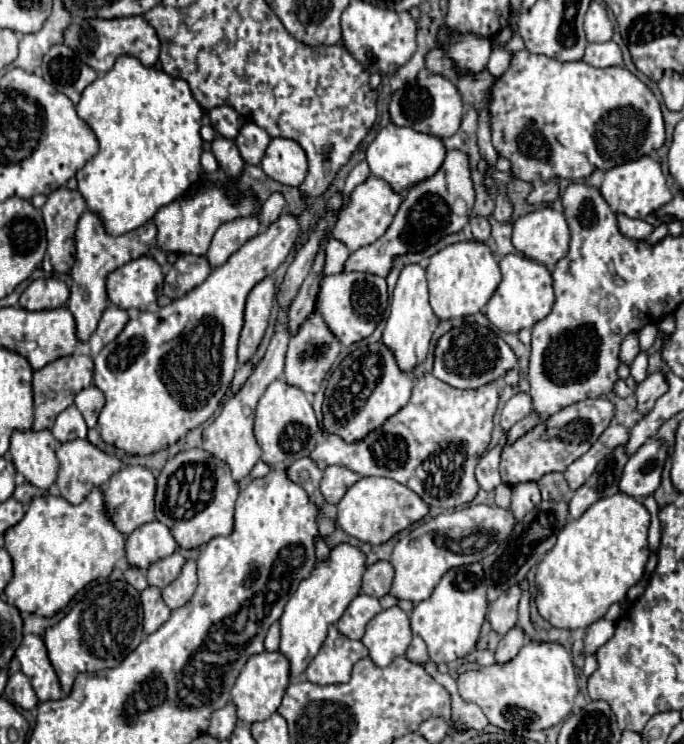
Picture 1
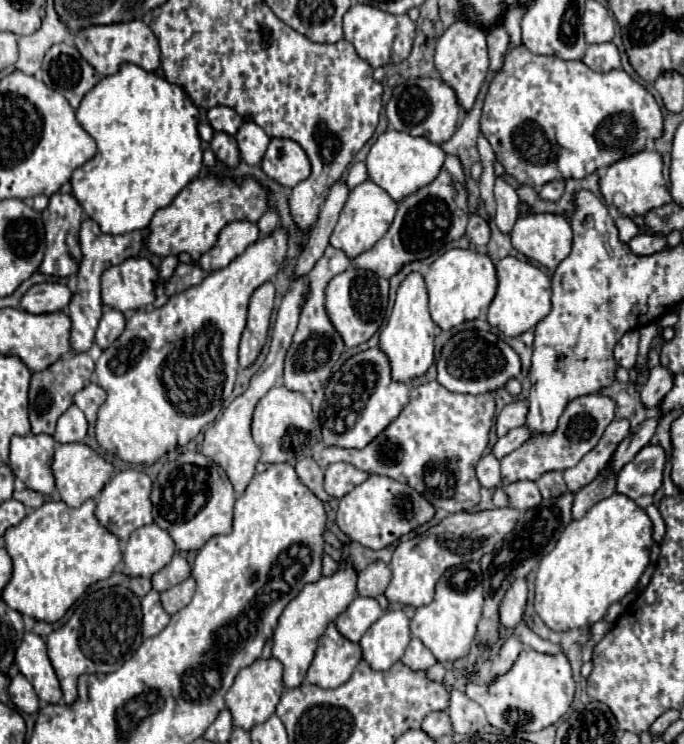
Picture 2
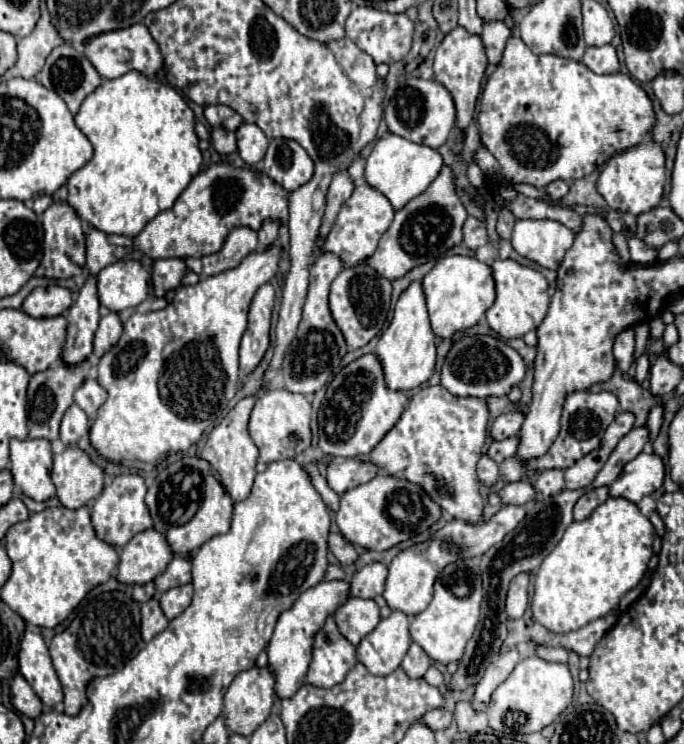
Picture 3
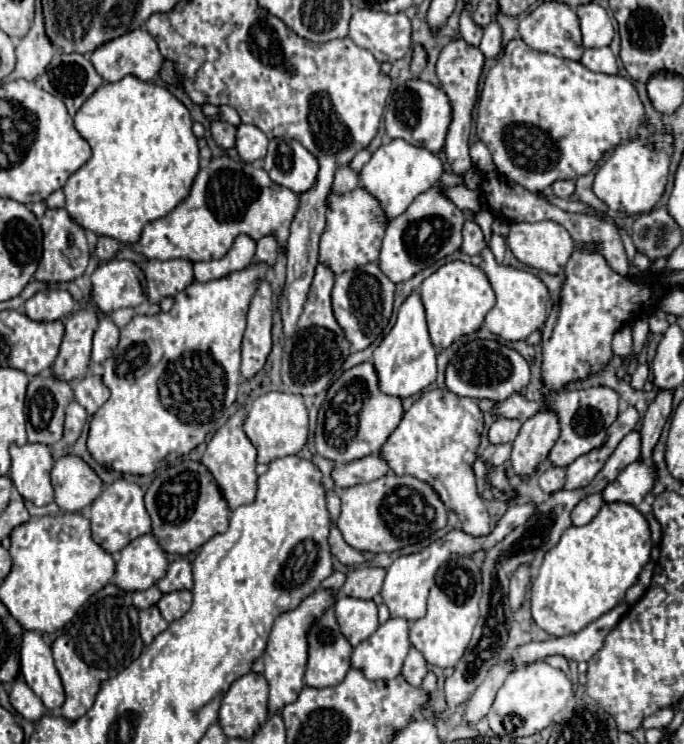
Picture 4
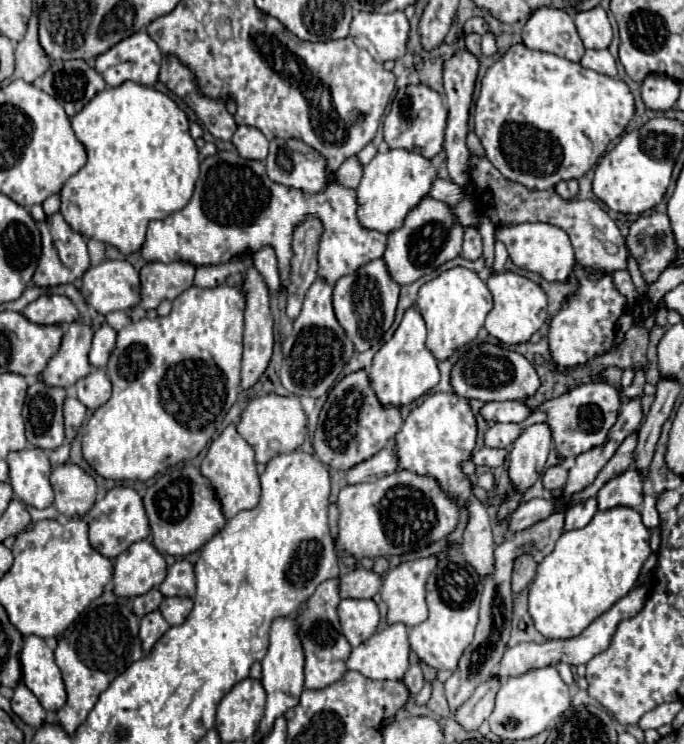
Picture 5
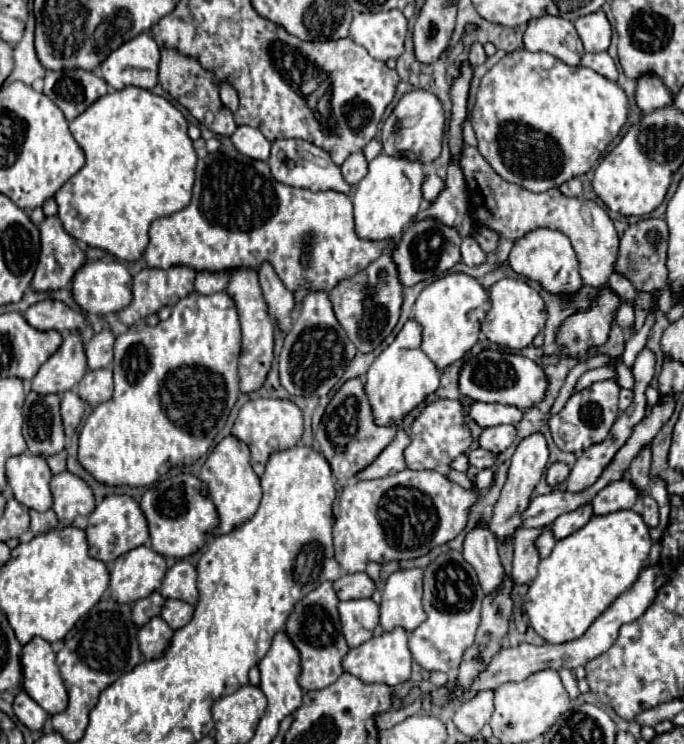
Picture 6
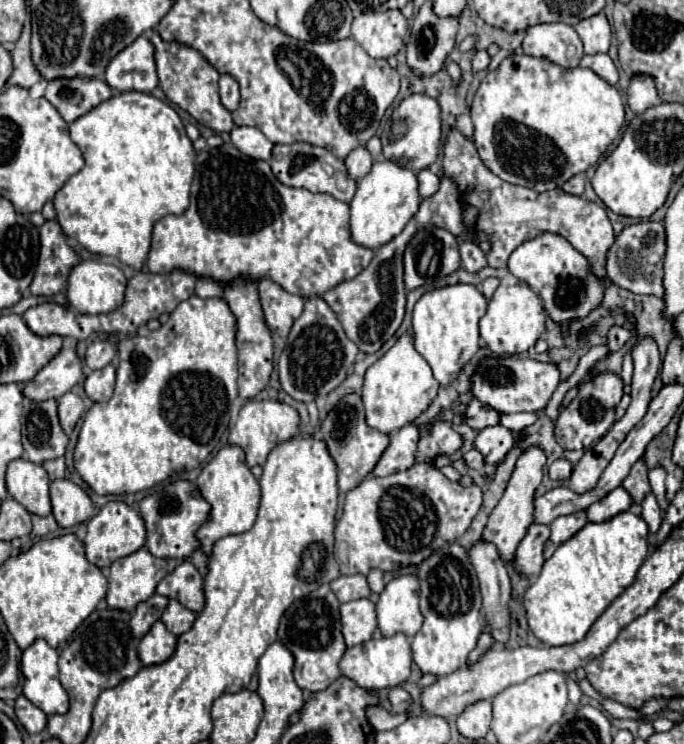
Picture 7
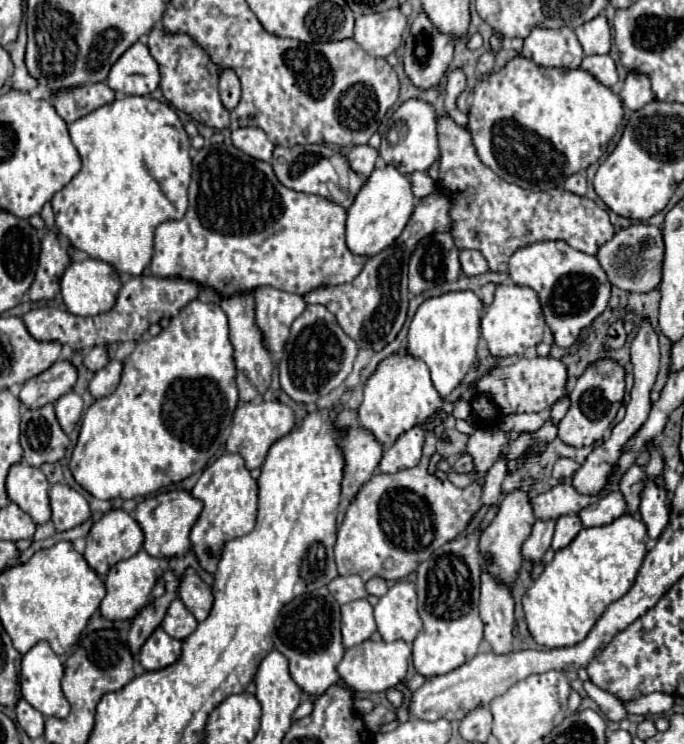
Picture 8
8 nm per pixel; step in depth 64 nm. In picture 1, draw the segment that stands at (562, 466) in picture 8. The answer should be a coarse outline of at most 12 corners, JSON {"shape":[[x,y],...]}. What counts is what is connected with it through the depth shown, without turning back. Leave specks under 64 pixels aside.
{"shape":[[562,472],[538,480],[544,500],[570,500]]}

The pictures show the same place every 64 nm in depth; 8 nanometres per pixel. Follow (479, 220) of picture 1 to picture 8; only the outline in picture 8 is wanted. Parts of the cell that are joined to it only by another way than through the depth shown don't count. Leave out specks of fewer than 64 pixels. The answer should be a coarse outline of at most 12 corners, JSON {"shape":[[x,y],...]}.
{"shape":[[462,250],[464,276],[488,272],[486,258],[478,250]]}

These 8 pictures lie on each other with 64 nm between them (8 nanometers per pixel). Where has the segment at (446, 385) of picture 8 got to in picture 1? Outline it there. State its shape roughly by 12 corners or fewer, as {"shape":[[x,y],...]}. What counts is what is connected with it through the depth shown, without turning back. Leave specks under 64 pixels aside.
{"shape":[[482,242],[450,244],[426,268],[438,320],[480,312],[500,284]]}

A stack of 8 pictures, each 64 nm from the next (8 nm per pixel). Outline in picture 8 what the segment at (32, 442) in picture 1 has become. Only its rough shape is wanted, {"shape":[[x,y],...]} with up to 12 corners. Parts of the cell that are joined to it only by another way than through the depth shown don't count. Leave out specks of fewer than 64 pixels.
{"shape":[[14,464],[10,502],[34,524],[50,520],[50,484],[38,468]]}

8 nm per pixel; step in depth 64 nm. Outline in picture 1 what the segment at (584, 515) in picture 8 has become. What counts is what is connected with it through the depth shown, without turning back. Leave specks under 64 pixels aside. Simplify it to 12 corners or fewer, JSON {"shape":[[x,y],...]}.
{"shape":[[648,440],[628,458],[620,492],[642,498],[660,486],[666,444]]}

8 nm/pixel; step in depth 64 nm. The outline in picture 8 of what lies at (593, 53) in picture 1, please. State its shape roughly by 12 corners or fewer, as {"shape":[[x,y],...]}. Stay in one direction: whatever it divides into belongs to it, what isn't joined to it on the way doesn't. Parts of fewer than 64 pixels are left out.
{"shape":[[588,56],[580,68],[606,88],[618,82],[616,64],[606,56]]}

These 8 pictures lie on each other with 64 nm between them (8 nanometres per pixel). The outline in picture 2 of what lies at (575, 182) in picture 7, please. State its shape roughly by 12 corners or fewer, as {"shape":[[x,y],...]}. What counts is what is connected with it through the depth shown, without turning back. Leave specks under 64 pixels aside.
{"shape":[[552,180],[540,190],[544,200],[560,200],[564,180]]}

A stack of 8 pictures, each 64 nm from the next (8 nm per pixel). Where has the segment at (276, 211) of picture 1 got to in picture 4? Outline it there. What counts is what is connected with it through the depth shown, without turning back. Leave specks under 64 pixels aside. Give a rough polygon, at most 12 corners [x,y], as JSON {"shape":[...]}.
{"shape":[[274,236],[258,240],[256,262],[274,266],[278,244]]}

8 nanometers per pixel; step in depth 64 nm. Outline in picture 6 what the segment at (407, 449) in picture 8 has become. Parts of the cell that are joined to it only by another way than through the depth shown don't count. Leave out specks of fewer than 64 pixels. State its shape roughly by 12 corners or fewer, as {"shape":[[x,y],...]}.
{"shape":[[408,428],[396,438],[382,454],[358,472],[358,480],[384,478],[406,468],[404,450],[412,442]]}

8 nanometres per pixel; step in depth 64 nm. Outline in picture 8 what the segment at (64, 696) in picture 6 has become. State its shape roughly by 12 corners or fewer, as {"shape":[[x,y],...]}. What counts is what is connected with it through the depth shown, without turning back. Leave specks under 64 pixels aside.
{"shape":[[38,642],[20,670],[22,698],[66,718],[64,658]]}

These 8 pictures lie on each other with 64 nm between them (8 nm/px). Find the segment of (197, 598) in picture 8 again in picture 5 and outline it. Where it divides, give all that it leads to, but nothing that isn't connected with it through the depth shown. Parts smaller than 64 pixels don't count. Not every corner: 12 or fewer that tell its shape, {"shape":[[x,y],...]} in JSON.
{"shape":[[178,560],[160,584],[164,596],[194,598],[194,566]]}

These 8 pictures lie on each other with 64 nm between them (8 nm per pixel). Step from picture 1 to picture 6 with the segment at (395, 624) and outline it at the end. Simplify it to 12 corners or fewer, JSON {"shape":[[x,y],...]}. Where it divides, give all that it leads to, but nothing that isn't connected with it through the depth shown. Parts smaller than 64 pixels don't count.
{"shape":[[402,628],[350,648],[344,672],[398,686],[412,656]]}

